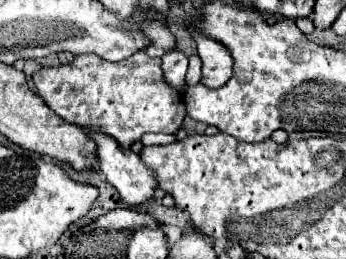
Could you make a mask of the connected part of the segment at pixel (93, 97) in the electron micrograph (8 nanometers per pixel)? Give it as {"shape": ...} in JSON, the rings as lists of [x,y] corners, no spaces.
{"shape":[[[145,22],[141,26],[153,40],[145,50],[149,56],[135,52],[121,62],[105,62],[95,54],[75,56],[71,64],[35,72],[33,84],[37,94],[65,120],[89,130],[99,130],[125,148],[131,148],[131,144],[139,142],[147,132],[175,134],[187,114],[183,94],[173,90],[161,72],[161,57],[175,48],[175,36],[163,22]]]}

